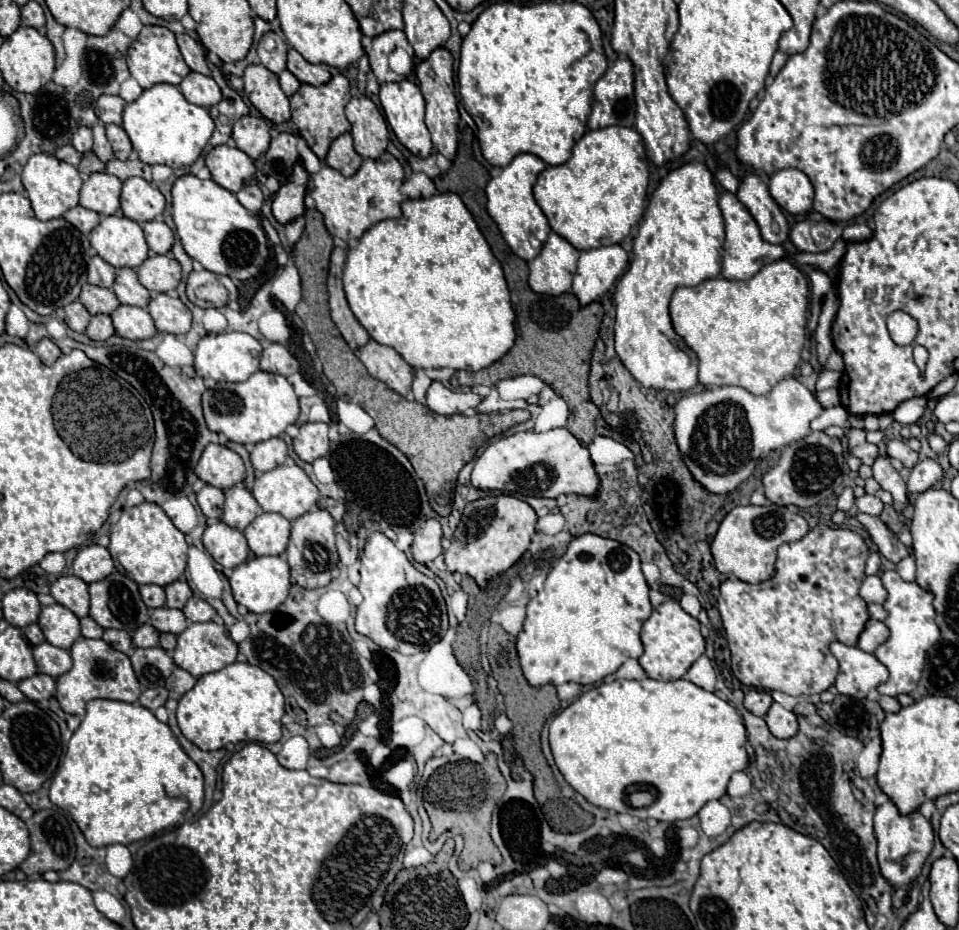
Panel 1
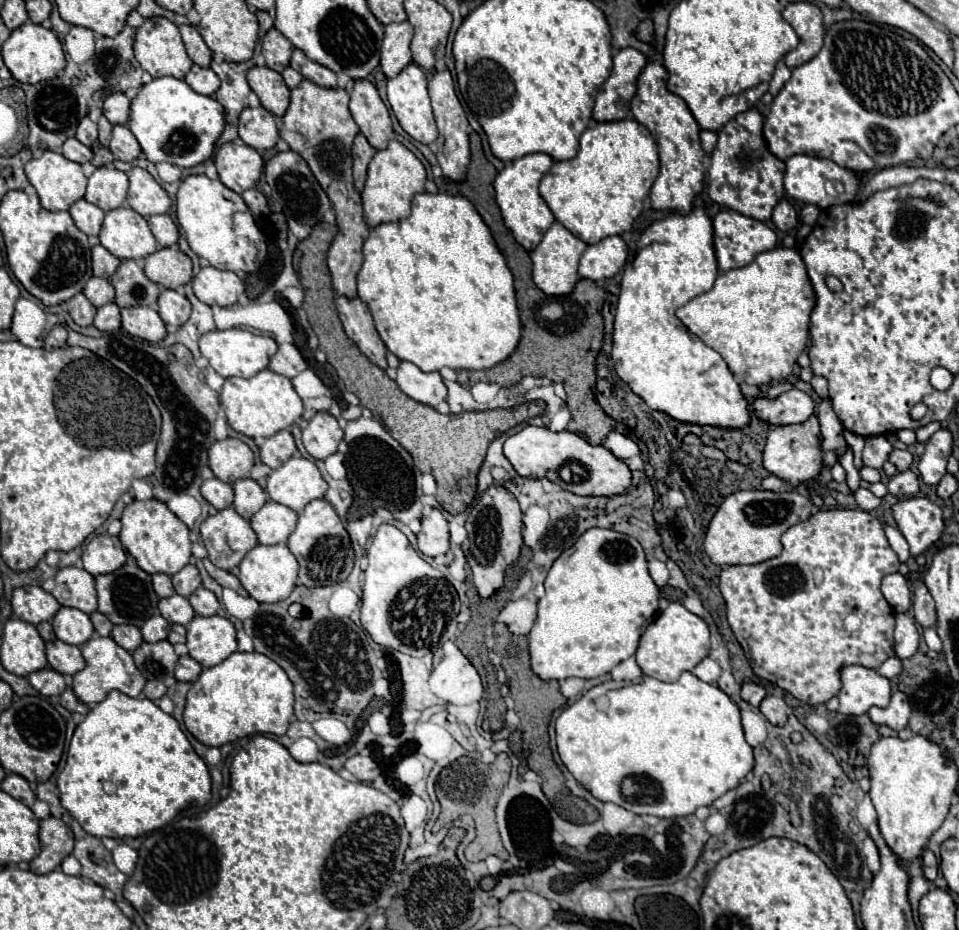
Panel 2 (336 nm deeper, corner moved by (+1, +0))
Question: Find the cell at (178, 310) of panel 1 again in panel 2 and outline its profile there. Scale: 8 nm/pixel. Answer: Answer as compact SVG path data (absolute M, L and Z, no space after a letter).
M163 289L157 303L159 303L159 315L167 325L179 327L191 315L191 303L187 301L187 297L173 289Z

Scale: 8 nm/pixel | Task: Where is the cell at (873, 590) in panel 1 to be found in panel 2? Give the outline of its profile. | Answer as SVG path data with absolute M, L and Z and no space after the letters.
M891 573L885 575L885 579L881 581L881 593L887 599L887 603L895 609L895 611L907 611L911 605L911 589L909 589L909 581L905 575L901 573Z

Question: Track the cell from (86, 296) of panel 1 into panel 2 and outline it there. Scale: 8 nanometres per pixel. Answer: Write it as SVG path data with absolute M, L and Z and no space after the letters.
M91 277L85 287L83 287L83 295L95 305L95 307L101 307L105 303L111 303L115 301L115 289L113 285L107 281L107 279L101 279L101 277Z

